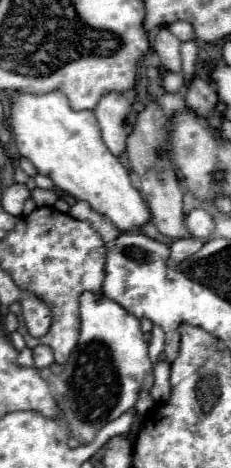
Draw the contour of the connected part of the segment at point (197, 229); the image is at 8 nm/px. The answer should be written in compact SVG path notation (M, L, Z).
M192 209L186 217L186 229L194 235L194 237L200 237L200 239L208 239L214 231L214 219L208 211L204 209Z

